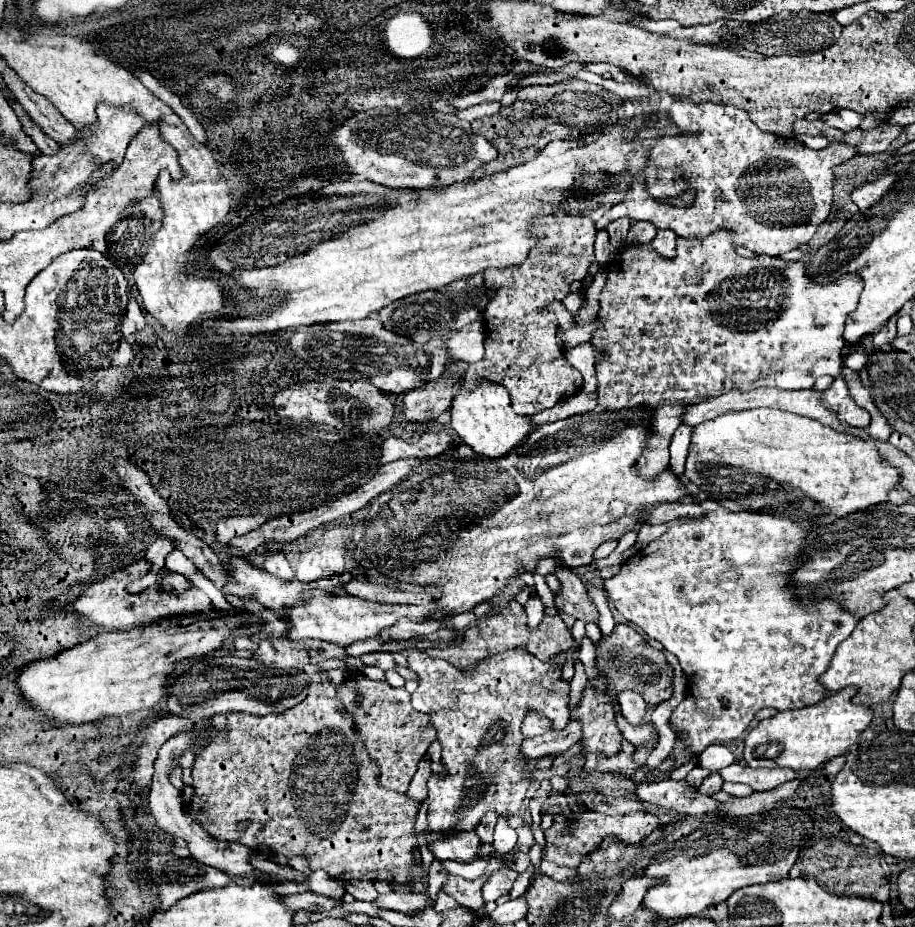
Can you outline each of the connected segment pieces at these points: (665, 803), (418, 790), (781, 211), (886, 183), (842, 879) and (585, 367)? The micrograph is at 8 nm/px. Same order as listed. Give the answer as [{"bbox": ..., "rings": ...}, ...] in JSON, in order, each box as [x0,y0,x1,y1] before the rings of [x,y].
[{"bbox":[635,780,721,816],"rings":[[[663,780],[657,784],[635,784],[637,798],[651,802],[661,808],[675,810],[679,814],[687,816],[703,816],[713,814],[719,810],[721,802],[699,794],[693,786],[689,786],[685,780]]]},{"bbox":[407,755,432,802],"rings":[[[427,755],[423,756],[421,762],[419,763],[419,768],[415,776],[412,778],[412,781],[409,784],[407,790],[407,796],[415,802],[423,802],[428,794],[427,781],[432,775],[431,762]]]},{"bbox":[595,98,857,256],"rings":[[[675,98],[669,108],[669,118],[677,126],[679,134],[661,136],[649,150],[647,164],[665,170],[665,168],[681,168],[683,180],[689,190],[695,190],[695,198],[687,208],[675,208],[671,204],[663,204],[647,194],[645,176],[641,172],[633,174],[631,186],[625,190],[625,200],[605,208],[603,216],[595,220],[595,226],[601,230],[609,222],[631,216],[633,220],[649,220],[659,230],[671,228],[677,236],[701,236],[709,230],[727,228],[733,230],[733,247],[743,247],[753,254],[781,256],[789,250],[795,250],[799,244],[809,242],[821,222],[829,216],[831,200],[833,200],[833,166],[853,158],[857,152],[841,142],[831,142],[825,150],[811,150],[797,142],[795,138],[783,138],[769,132],[759,130],[745,110],[733,106],[719,106],[713,102],[691,102]]]},{"bbox":[851,174,897,212],"rings":[[[881,174],[877,180],[867,182],[851,192],[851,200],[861,208],[861,212],[869,210],[873,204],[877,204],[883,196],[889,194],[889,190],[897,182],[897,174]]]},{"bbox":[789,838,890,904],"rings":[[[821,838],[817,840],[817,846],[803,848],[801,866],[793,866],[789,872],[789,878],[797,878],[797,876],[813,878],[825,890],[837,896],[845,896],[845,894],[863,896],[863,898],[873,898],[883,904],[890,901],[889,866],[883,854],[869,856],[865,846],[855,846],[851,842],[845,842],[843,838]]]},{"bbox":[565,342,598,387],"rings":[[[589,342],[565,350],[565,358],[583,375],[582,387],[598,386],[595,360],[593,360],[595,358],[595,348]]]}]

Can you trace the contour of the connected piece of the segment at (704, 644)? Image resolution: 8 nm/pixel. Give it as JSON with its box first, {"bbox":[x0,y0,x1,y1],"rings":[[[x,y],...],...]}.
{"bbox":[605,508,857,752],"rings":[[[717,508],[701,518],[670,522],[663,535],[625,560],[619,574],[605,582],[605,594],[613,606],[679,658],[689,684],[669,724],[677,740],[685,744],[685,750],[703,752],[713,742],[735,740],[747,730],[761,708],[793,710],[825,698],[825,688],[817,678],[829,666],[839,642],[853,632],[857,618],[833,600],[811,608],[801,608],[793,600],[787,574],[797,568],[795,558],[805,534],[805,528],[795,526],[787,518]]]}

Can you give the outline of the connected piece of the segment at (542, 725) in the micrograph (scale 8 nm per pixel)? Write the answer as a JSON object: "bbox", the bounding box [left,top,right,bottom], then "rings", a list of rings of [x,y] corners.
{"bbox":[521,710,553,738],"rings":[[[529,710],[525,714],[525,720],[523,720],[523,726],[521,726],[521,734],[523,738],[535,738],[535,736],[541,736],[545,732],[551,732],[553,730],[553,722],[537,712],[537,710]]]}

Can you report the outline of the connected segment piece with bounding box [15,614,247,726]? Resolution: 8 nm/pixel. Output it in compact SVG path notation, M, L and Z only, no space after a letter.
M239 614L217 618L215 622L201 622L195 618L163 618L159 622L147 622L131 630L111 630L95 636L85 644L77 644L69 650L63 650L47 660L31 662L27 668L21 670L15 684L19 688L21 698L25 704L43 714L43 722L49 726L69 726L69 724L83 724L83 722L101 722L103 718L125 716L137 710L153 708L164 694L164 684L170 676L177 672L176 665L185 658L205 656L207 652L221 646L221 642L229 636L229 630L237 624L247 622Z

